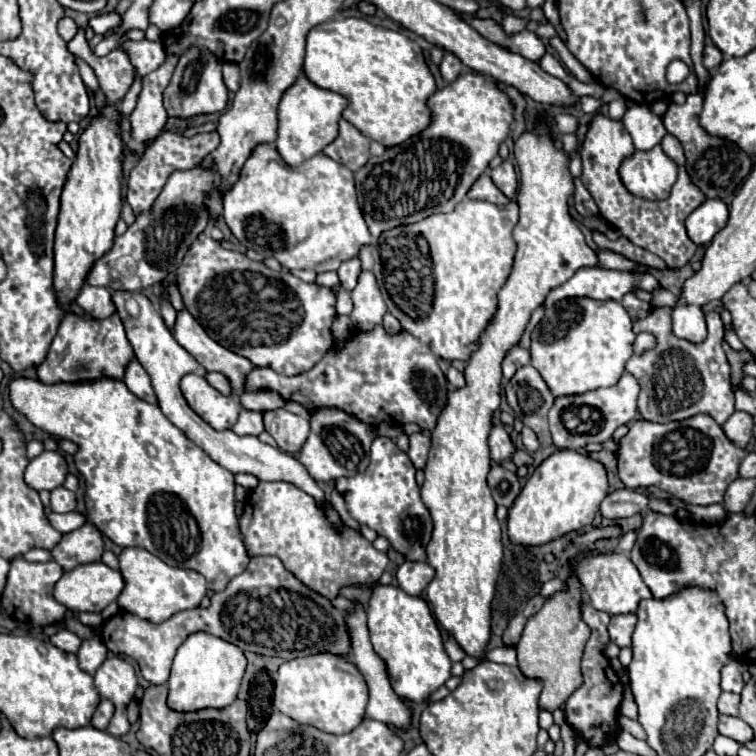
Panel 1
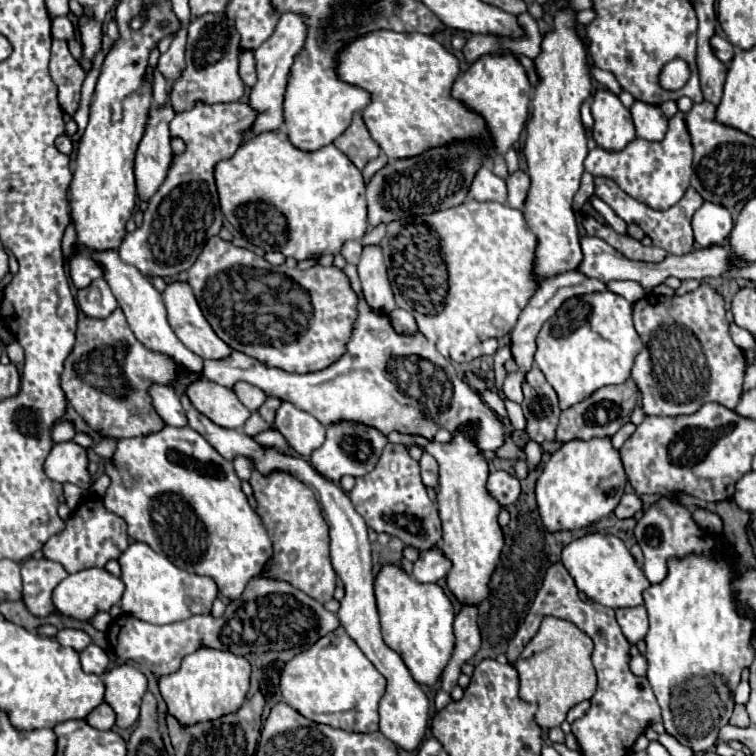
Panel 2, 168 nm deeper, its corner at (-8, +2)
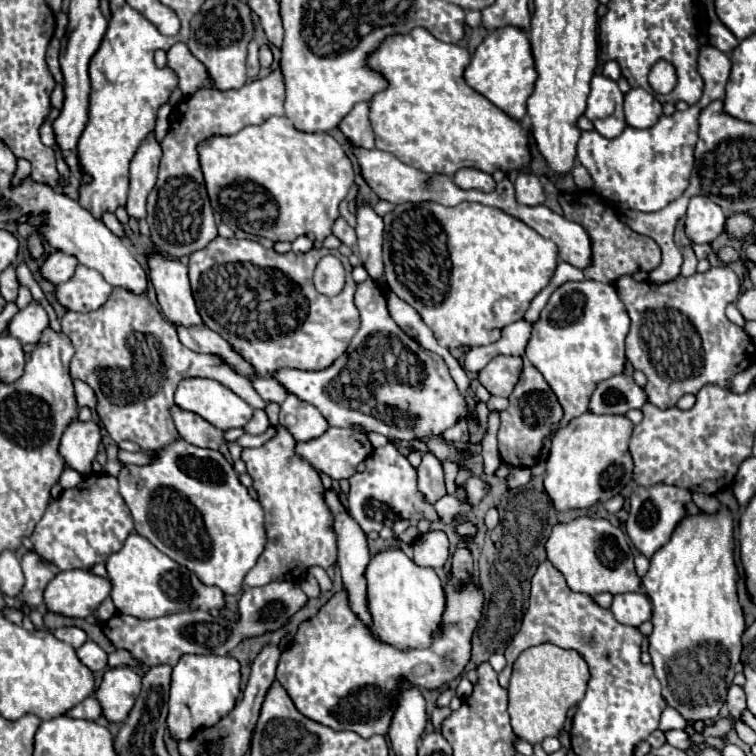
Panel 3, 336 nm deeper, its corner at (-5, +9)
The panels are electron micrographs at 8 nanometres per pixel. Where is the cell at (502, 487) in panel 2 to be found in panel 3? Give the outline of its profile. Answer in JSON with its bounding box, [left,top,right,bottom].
[463,476,489,506]

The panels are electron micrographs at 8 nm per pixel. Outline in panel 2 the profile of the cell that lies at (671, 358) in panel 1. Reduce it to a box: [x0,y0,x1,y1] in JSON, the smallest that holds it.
[632,283,748,415]

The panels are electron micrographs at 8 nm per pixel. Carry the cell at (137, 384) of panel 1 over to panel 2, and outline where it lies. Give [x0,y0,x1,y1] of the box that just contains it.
[150,385,188,427]

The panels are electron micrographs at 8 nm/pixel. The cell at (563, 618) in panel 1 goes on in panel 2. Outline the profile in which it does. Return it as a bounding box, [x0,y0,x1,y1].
[514,617,596,729]

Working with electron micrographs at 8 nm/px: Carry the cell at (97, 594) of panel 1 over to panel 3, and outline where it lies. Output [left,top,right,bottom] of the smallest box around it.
[45,570,109,618]

